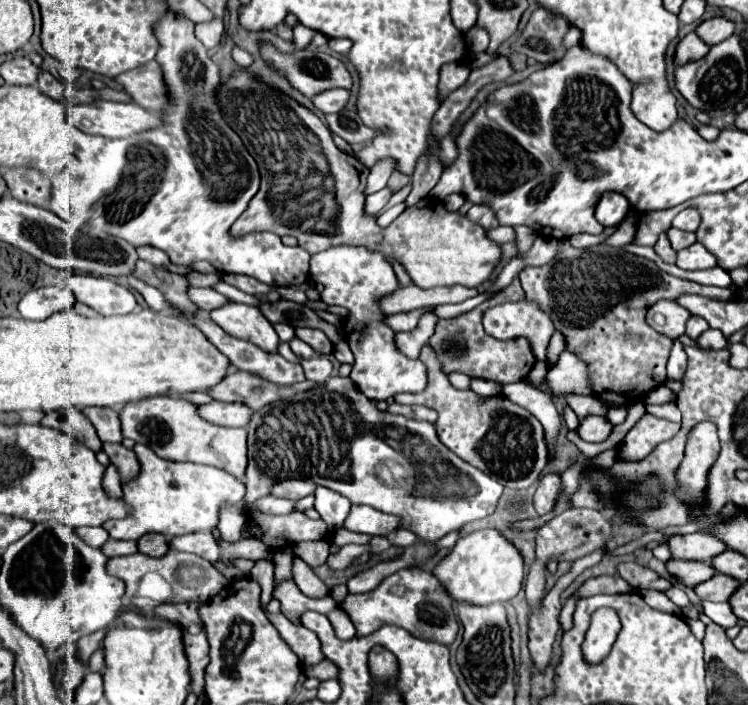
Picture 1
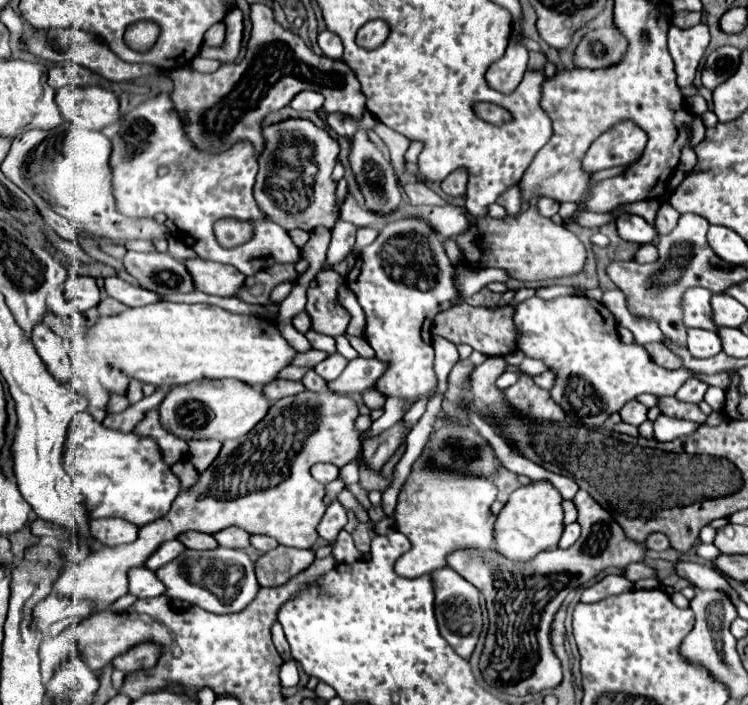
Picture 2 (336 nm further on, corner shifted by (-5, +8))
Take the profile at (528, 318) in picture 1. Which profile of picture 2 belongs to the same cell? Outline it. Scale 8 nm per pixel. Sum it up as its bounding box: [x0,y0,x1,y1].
[515,296,731,426]

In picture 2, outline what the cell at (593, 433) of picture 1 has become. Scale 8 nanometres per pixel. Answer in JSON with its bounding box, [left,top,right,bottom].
[621,400,649,426]

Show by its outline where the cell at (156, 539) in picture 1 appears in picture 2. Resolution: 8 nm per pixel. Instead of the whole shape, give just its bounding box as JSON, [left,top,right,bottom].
[179,532,219,550]

